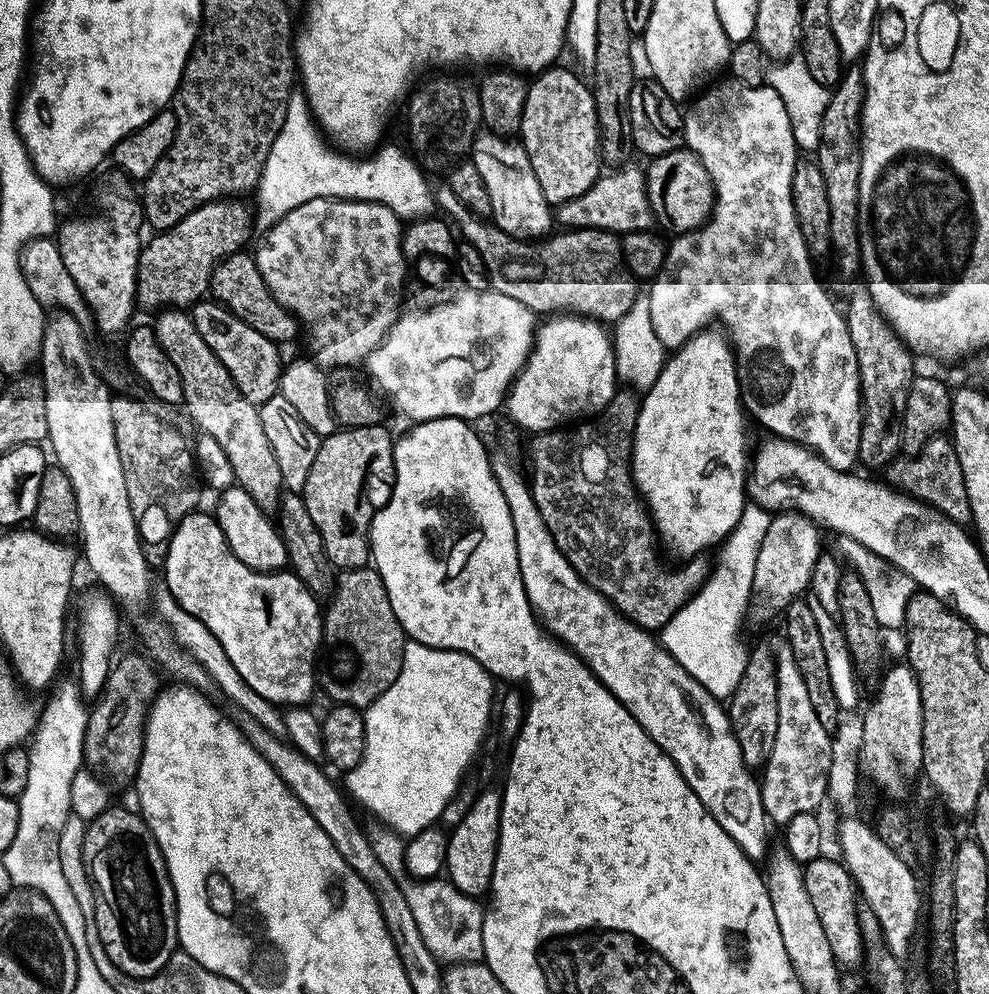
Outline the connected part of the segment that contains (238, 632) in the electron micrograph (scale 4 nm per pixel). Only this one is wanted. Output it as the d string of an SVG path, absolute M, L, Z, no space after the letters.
M197 510L186 518L182 518L180 525L174 530L172 539L168 542L168 553L164 559L162 575L164 575L163 583L178 602L178 606L182 606L182 610L186 610L186 614L202 621L206 630L210 630L210 634L214 634L214 638L218 638L218 642L222 642L222 650L226 650L226 658L230 658L230 662L234 662L234 670L238 670L238 674L242 674L242 678L246 682L246 686L250 686L250 690L262 694L262 698L266 698L271 704L277 706L304 706L309 703L308 699L311 698L312 691L315 693L318 688L318 653L322 648L322 604L317 597L313 596L312 591L298 579L295 572L291 570L255 572L253 568L246 566L232 553L218 526L215 515L208 513L207 516L203 510Z

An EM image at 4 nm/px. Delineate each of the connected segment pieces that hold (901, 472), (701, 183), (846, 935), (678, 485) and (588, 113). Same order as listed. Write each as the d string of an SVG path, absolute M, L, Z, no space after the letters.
M947 435L935 436L915 454L904 454L892 461L886 469L887 483L909 495L942 516L964 526L971 521L972 511L966 494L966 482L962 478L962 466L958 462L956 448Z
M687 147L674 150L670 154L651 157L646 164L648 181L648 201L652 215L672 234L695 232L708 223L712 217L712 207L716 204L716 191L712 185L706 166Z
M827 855L820 856L814 862L803 865L806 890L810 894L810 902L818 913L818 922L822 922L822 930L826 930L826 939L830 942L830 950L834 950L834 958L841 969L847 970L864 959L864 943L860 929L861 901L858 889L847 868L839 859L828 860Z
M705 330L697 332L688 341L671 353L670 359L665 363L657 381L643 393L640 400L640 413L636 423L636 432L632 436L632 459L630 467L632 480L636 484L636 491L644 501L647 511L652 512L651 527L656 529L656 534L661 545L665 544L676 558L691 558L707 553L707 548L715 549L728 539L733 530L738 526L738 518L746 512L746 489L748 486L748 473L750 471L750 448L748 452L748 424L749 417L740 394L740 380L736 377L736 353L730 343L729 337L723 331Z
M560 67L545 68L529 83L518 133L519 143L523 144L530 158L530 166L534 166L538 186L542 186L542 194L552 206L565 204L567 200L586 194L586 190L590 190L590 186L594 186L594 182L602 174L600 127L592 89L587 83L584 85L574 73Z

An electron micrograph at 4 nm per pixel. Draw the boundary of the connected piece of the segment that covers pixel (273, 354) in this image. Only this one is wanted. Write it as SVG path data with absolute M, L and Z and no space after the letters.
M205 298L193 304L190 315L198 334L202 334L202 342L214 350L218 362L226 366L230 378L242 390L242 394L250 403L262 405L271 396L277 395L280 386L281 349L266 334L258 334L254 326L246 326L242 318L238 318L231 310L212 298Z

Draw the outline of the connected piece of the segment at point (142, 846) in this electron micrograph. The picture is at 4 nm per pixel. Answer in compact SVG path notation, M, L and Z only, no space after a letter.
M110 806L105 812L98 814L98 818L87 821L87 826L86 838L89 842L94 842L90 848L90 875L92 889L96 892L98 938L106 950L106 958L110 958L110 962L114 962L114 966L118 966L118 970L122 970L127 976L147 978L158 974L178 948L176 895L158 842L143 816L133 809L131 812L128 808Z

